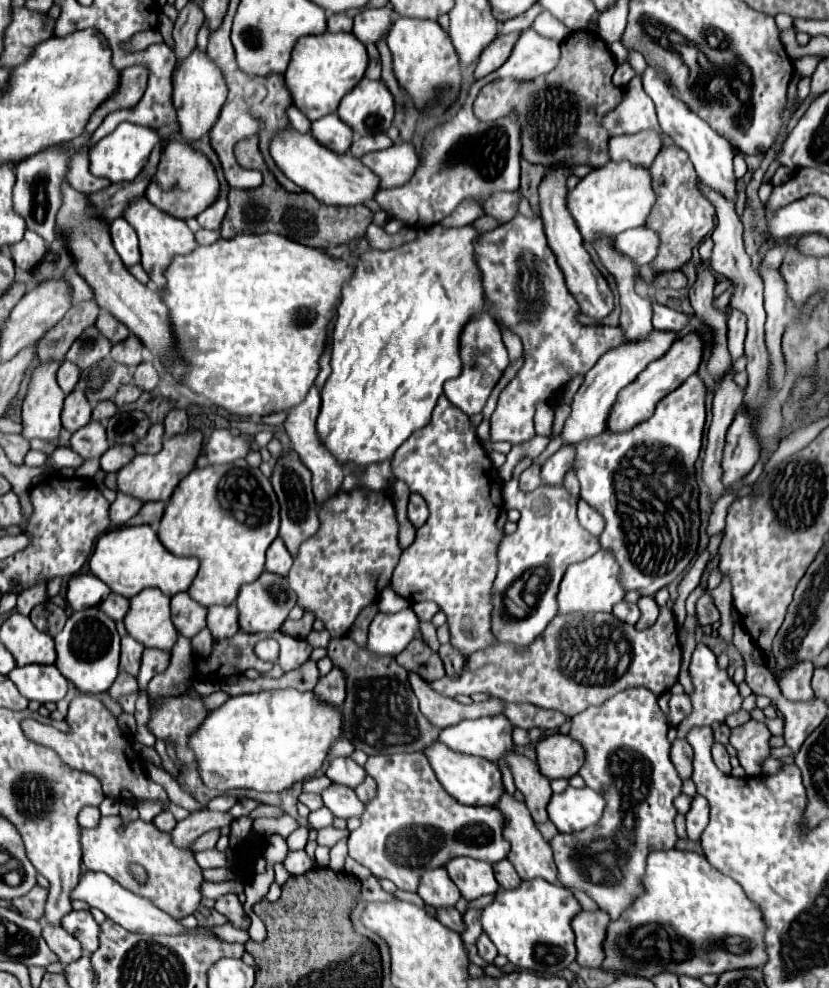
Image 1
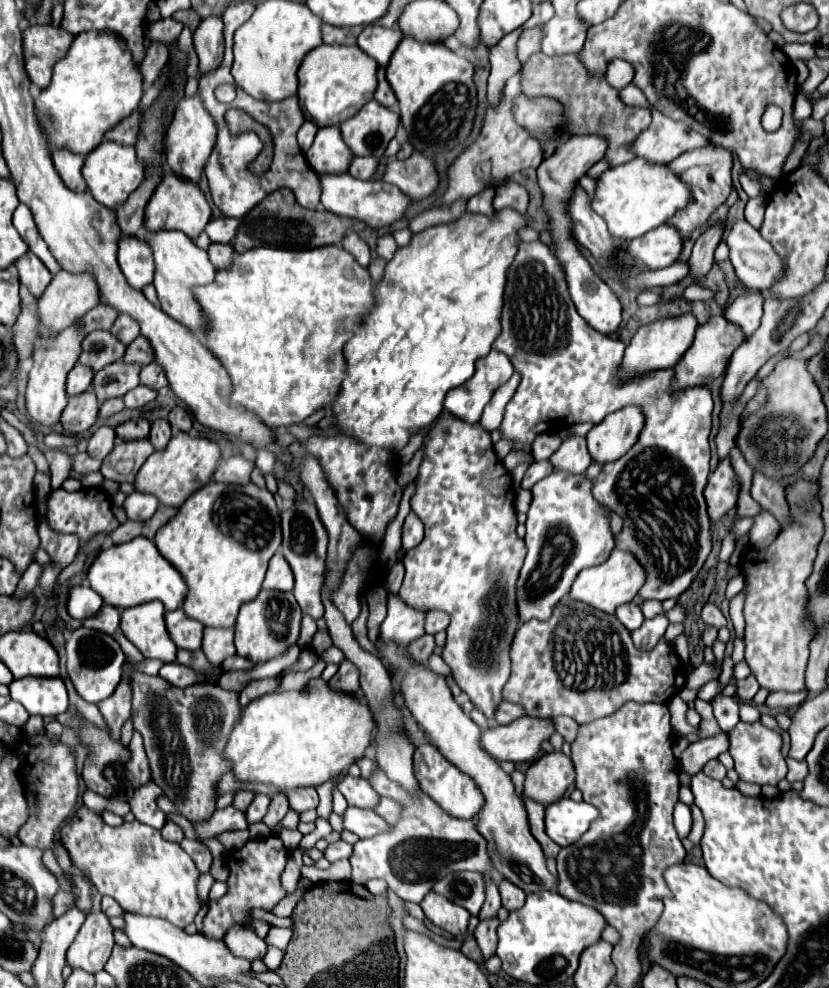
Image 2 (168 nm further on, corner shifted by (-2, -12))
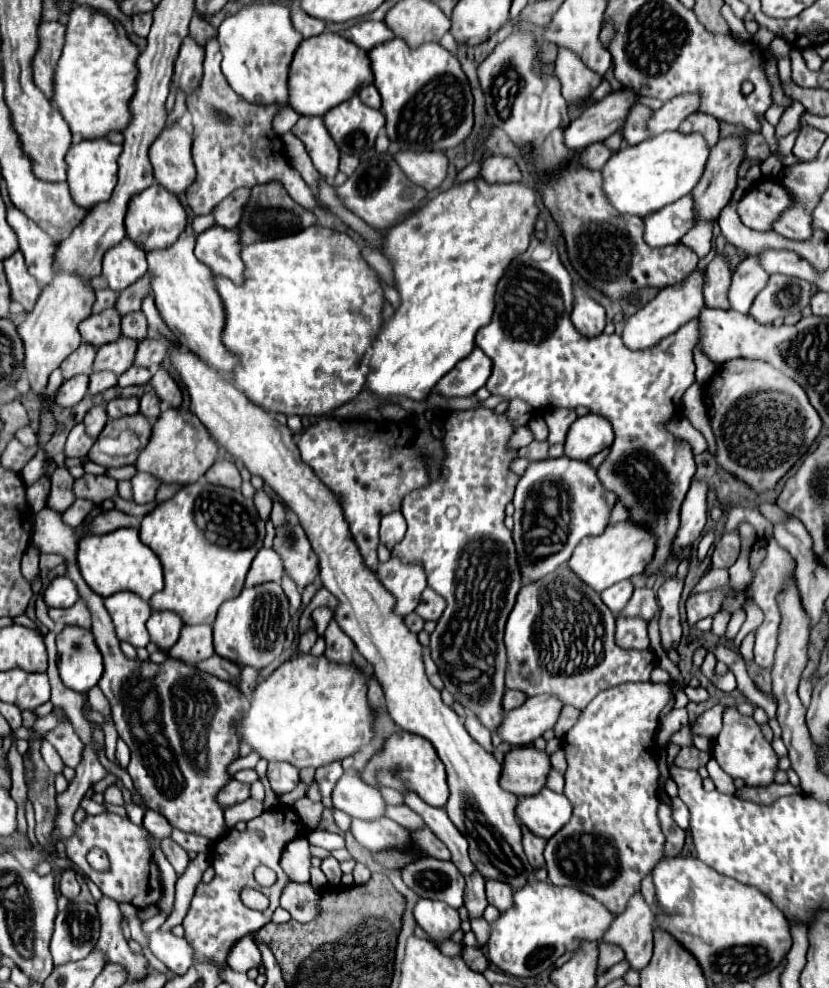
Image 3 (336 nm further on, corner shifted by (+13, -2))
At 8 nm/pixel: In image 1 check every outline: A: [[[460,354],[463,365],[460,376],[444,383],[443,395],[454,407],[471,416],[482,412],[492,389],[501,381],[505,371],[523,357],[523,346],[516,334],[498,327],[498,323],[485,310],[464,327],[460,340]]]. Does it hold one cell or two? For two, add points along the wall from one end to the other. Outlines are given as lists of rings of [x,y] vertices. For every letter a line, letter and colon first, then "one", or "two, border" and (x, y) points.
A: two, border (501, 329), (501, 339), (510, 365)

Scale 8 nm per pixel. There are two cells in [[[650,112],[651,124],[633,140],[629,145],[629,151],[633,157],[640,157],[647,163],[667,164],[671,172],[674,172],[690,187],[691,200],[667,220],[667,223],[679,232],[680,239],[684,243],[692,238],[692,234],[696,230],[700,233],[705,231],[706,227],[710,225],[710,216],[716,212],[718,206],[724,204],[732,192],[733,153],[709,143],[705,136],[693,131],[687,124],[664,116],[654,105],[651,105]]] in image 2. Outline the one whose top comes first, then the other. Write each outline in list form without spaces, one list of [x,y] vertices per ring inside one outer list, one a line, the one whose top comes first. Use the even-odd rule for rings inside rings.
[[[651,105],[651,124],[629,145],[633,157],[652,164],[669,164],[687,150],[707,147],[709,140],[685,123],[669,119]]]
[[[708,143],[707,147],[687,150],[667,164],[671,172],[674,172],[690,187],[691,200],[667,220],[667,223],[679,232],[683,243],[690,240],[696,230],[700,233],[705,231],[706,227],[710,225],[710,216],[716,212],[718,206],[724,204],[732,192],[732,155],[733,153],[728,149]]]

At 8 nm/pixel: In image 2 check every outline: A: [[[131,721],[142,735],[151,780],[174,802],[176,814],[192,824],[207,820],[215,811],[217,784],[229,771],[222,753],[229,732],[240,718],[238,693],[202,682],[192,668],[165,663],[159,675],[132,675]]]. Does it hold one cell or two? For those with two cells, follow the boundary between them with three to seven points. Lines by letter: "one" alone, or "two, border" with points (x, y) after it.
A: two, border (159, 675), (178, 687), (201, 682)

